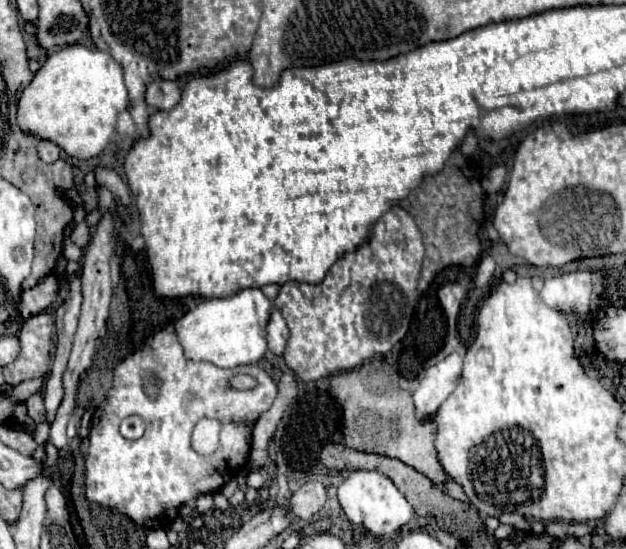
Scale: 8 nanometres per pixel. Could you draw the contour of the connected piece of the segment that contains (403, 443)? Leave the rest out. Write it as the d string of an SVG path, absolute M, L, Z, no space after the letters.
M369 360L363 366L329 378L331 396L343 408L343 442L347 448L359 452L381 454L397 458L417 472L425 474L435 484L445 482L445 472L437 462L437 452L433 446L435 422L419 424L415 420L413 398L407 390L399 386L399 374L385 360Z

